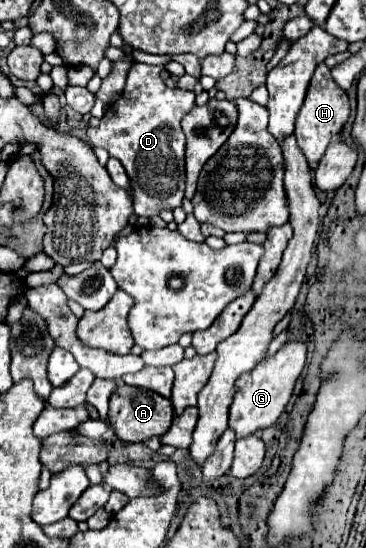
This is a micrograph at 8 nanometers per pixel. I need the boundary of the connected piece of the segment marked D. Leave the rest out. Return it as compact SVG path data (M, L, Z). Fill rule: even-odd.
M134 62L126 74L126 86L122 96L106 108L100 126L88 128L90 146L102 146L110 156L118 158L126 168L132 184L134 214L156 216L162 210L174 210L182 206L186 172L184 172L184 146L186 138L180 128L180 120L194 108L194 92L182 88L170 88L160 78L163 65Z

